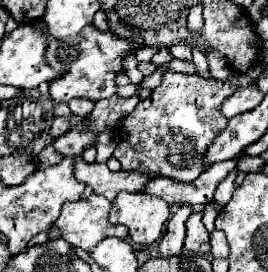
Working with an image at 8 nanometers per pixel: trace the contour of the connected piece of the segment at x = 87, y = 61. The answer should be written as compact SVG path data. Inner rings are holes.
M86 26L78 36L54 40L48 38L46 60L58 72L58 78L50 82L50 96L58 104L68 104L72 98L88 98L92 102L110 98L116 94L116 74L124 72L122 60L130 50L138 50L140 44L120 38L114 32L102 32L96 26Z

